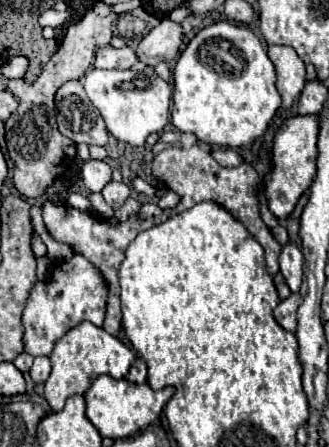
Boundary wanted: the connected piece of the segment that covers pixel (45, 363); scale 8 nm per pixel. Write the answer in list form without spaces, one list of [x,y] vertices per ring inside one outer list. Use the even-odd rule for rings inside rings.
[[[36,357],[34,365],[30,367],[30,375],[34,383],[44,383],[50,375],[50,359],[48,357]]]

